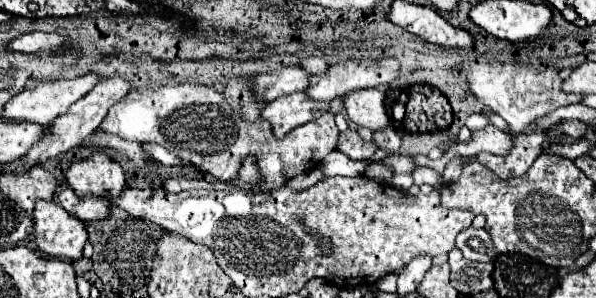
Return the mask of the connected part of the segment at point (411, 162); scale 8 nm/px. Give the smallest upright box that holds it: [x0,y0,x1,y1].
[377,155,417,175]

